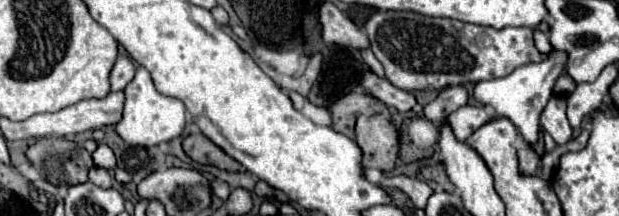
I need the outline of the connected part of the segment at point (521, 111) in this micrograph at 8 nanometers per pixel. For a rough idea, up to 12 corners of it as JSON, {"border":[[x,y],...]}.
{"border":[[552,51],[502,79],[480,81],[474,97],[508,117],[526,143],[568,53]]}

